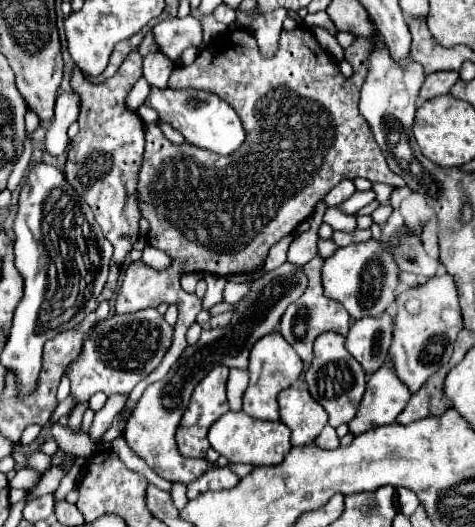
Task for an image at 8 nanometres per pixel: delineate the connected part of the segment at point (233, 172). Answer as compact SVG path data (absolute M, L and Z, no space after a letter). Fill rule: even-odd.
M236 29L236 31L224 33L224 35L216 37L216 39L212 39L212 41L198 53L198 57L196 57L196 61L194 61L192 65L188 65L188 67L174 67L168 85L170 85L170 87L176 87L176 89L206 89L206 91L212 91L212 93L220 95L220 99L224 99L224 101L238 113L238 117L242 119L244 131L246 131L246 143L242 143L242 147L238 147L238 151L234 151L234 155L218 155L218 153L210 153L210 151L206 151L206 149L198 149L198 147L194 147L194 145L190 145L190 143L174 145L174 143L170 143L170 141L166 139L166 135L162 133L162 129L160 129L158 123L146 123L146 125L144 125L144 127L146 127L146 149L144 149L142 169L140 169L140 173L138 173L138 191L136 191L136 195L138 195L138 205L140 205L142 217L148 219L150 225L147 237L148 243L153 247L167 252L168 255L172 255L172 261L174 261L174 263L172 263L170 269L166 269L166 271L162 271L162 273L160 273L160 271L154 271L152 267L146 267L144 263L138 263L138 265L132 263L132 265L126 269L126 277L124 277L124 283L122 283L120 293L118 293L118 297L116 297L114 309L116 309L116 313L134 313L134 311L140 311L140 309L146 309L146 307L158 307L160 303L176 303L176 305L178 305L178 320L174 325L172 347L170 347L170 351L166 353L166 357L162 359L162 363L152 371L152 375L146 377L142 383L138 383L138 385L132 389L132 393L128 395L128 401L126 401L126 407L122 409L122 413L128 413L128 411L132 411L132 409L136 407L140 395L146 391L146 387L148 387L150 383L164 379L164 375L168 373L168 369L180 359L182 351L188 346L186 333L189 327L196 321L198 313L202 310L202 304L196 294L187 294L182 287L180 287L178 281L180 281L182 273L202 271L202 273L212 273L212 275L220 275L220 277L230 277L230 275L240 275L240 273L248 273L248 271L260 269L260 265L264 263L264 259L266 259L270 247L272 247L274 243L278 243L282 237L294 233L294 229L314 213L316 203L318 203L336 183L340 183L342 179L364 177L364 179L368 179L368 181L372 181L372 183L374 183L374 181L382 181L382 183L388 183L388 185L392 185L392 187L404 187L404 185L406 185L404 179L402 179L400 175L396 175L396 173L390 171L390 167L388 167L388 163L386 163L386 159L384 159L384 155L382 155L382 149L378 147L378 143L376 143L376 139L374 139L374 135L372 135L372 131L370 131L366 119L364 119L364 117L360 115L360 111L358 111L358 93L360 93L360 87L362 87L362 83L364 83L364 79L366 79L366 57L368 57L370 47L372 47L372 41L370 41L370 39L358 37L358 39L354 39L354 43L346 49L346 61L348 61L348 63L352 65L352 69L354 69L354 75L346 79L346 77L338 71L336 61L318 45L318 41L314 39L314 35L312 35L310 31L306 31L306 29L294 29L294 31L282 29L282 33L280 33L280 49L276 51L274 57L262 57L262 53L258 51L256 39L254 39L248 31Z

